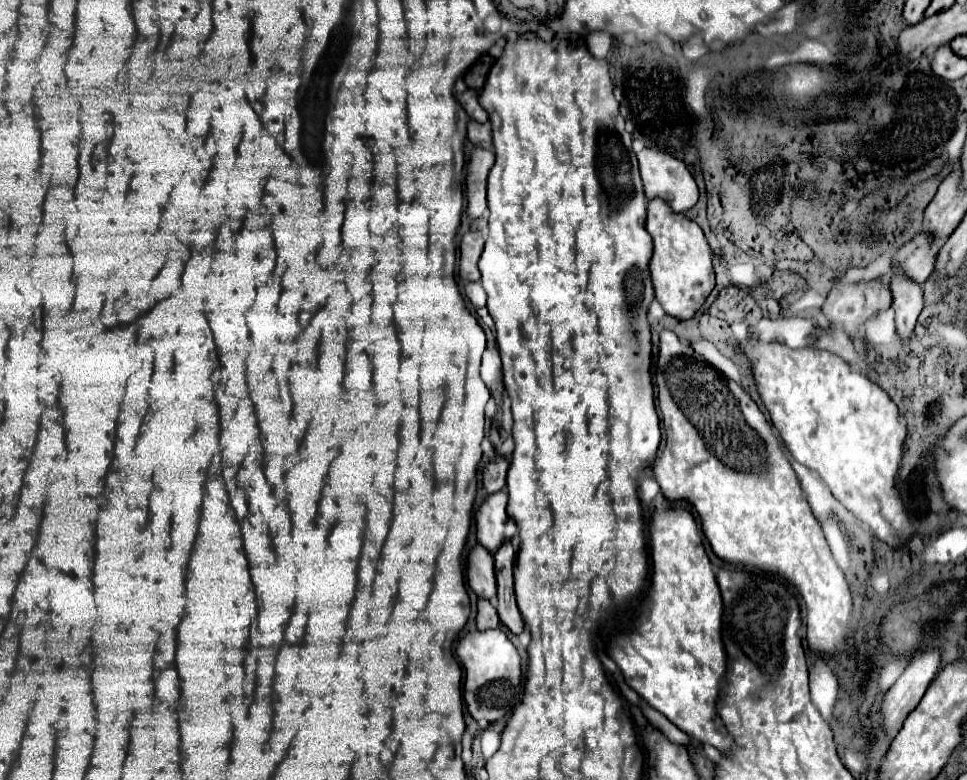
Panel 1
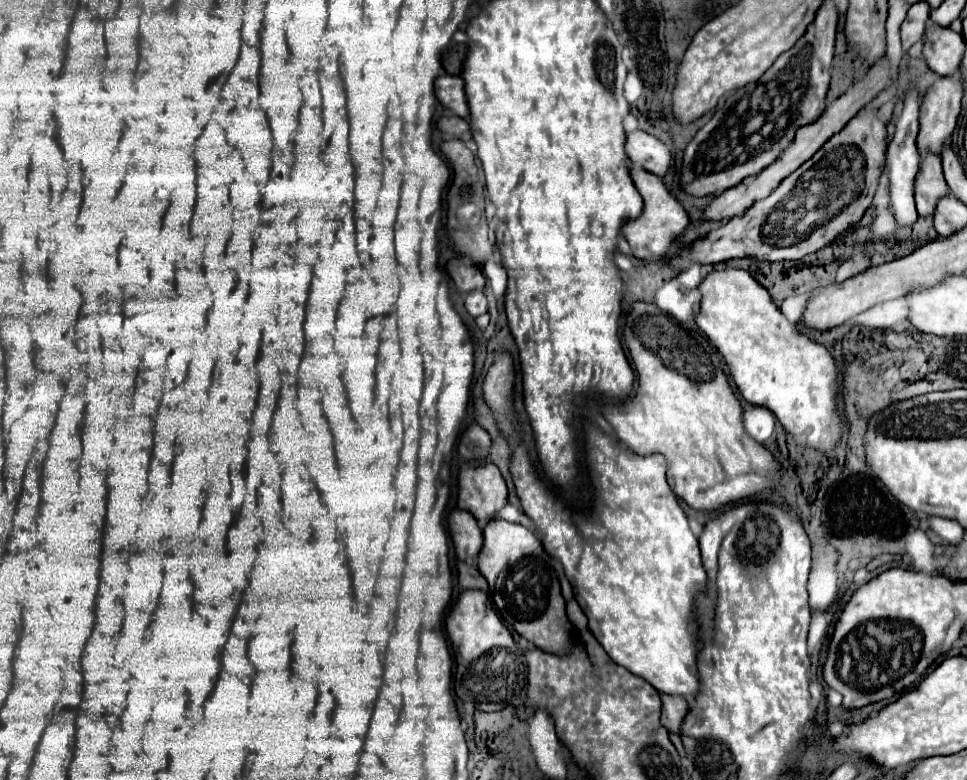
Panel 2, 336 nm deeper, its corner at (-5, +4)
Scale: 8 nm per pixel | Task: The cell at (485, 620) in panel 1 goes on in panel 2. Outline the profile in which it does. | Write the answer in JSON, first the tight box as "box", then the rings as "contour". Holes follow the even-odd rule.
{"box":[456,562,488,592],"contour":[[[456,562],[456,570],[458,570],[460,588],[478,588],[478,590],[488,592],[488,584],[486,584],[484,576],[478,572],[478,568],[474,564]]]}

